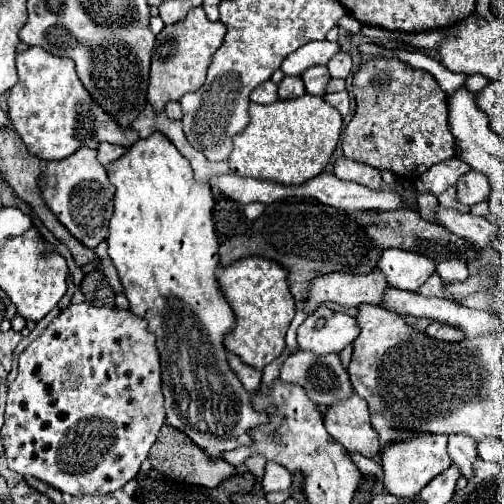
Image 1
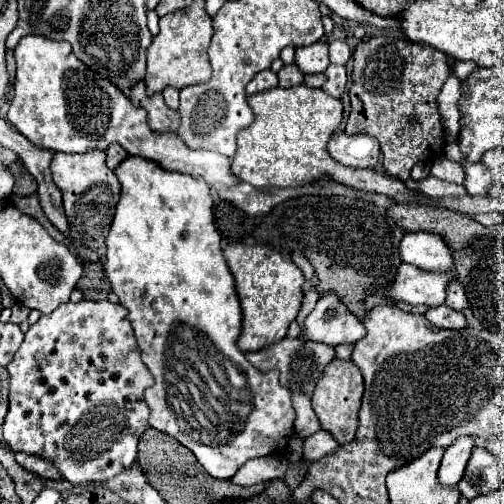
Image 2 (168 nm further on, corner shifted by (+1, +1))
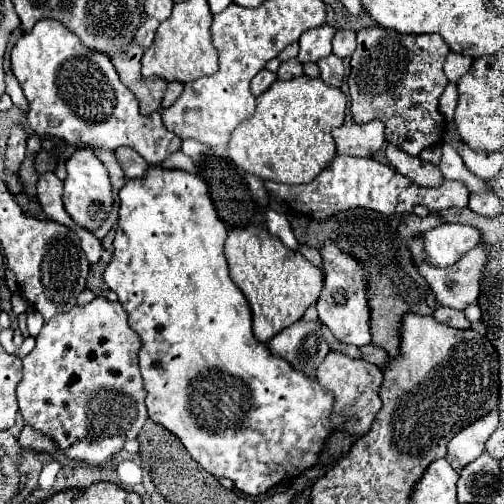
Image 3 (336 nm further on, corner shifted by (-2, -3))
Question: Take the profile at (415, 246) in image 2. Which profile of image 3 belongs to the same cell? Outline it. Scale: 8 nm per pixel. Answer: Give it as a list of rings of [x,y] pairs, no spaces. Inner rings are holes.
[[[441,223],[423,235],[427,263],[445,267],[457,263],[481,241],[479,229],[461,223]]]

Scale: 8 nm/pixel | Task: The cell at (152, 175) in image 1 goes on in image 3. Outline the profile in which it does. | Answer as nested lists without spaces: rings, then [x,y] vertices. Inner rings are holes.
[[[151,167],[149,169],[149,173],[147,173],[147,177],[143,177],[143,179],[129,179],[125,185],[123,185],[123,189],[119,191],[119,197],[121,197],[121,211],[119,211],[119,221],[117,221],[117,233],[115,233],[115,241],[113,241],[113,245],[115,245],[115,251],[113,251],[113,259],[111,259],[111,263],[107,265],[107,269],[105,269],[105,283],[107,283],[107,287],[111,289],[111,291],[115,291],[117,295],[119,295],[119,303],[123,305],[123,309],[127,311],[127,321],[129,321],[129,325],[137,331],[137,335],[141,337],[141,349],[139,349],[139,367],[141,367],[141,375],[143,375],[143,379],[145,379],[145,389],[147,389],[147,409],[149,409],[149,417],[153,419],[153,421],[157,421],[159,425],[163,425],[165,429],[169,429],[173,435],[177,435],[179,437],[179,441],[183,443],[183,447],[189,451],[189,455],[203,467],[203,469],[207,469],[211,475],[215,475],[215,477],[227,477],[227,479],[231,479],[233,481],[233,485],[239,489],[239,491],[243,491],[245,495],[263,495],[263,493],[267,493],[269,489],[273,489],[275,485],[279,485],[281,481],[287,481],[287,479],[295,479],[297,475],[301,475],[303,471],[307,471],[307,469],[311,469],[317,461],[319,461],[319,455],[321,455],[321,451],[323,451],[323,447],[325,447],[325,443],[327,443],[327,439],[333,435],[333,423],[331,423],[331,415],[333,415],[333,393],[329,391],[329,389],[325,389],[325,387],[321,387],[319,383],[317,383],[317,379],[313,379],[313,377],[309,377],[309,375],[305,375],[305,373],[301,373],[301,371],[295,371],[291,365],[289,365],[289,361],[285,361],[283,357],[277,357],[277,355],[273,355],[271,351],[269,351],[269,347],[263,343],[263,341],[257,341],[255,339],[255,335],[253,335],[253,319],[251,319],[251,307],[249,307],[249,301],[247,301],[247,297],[243,295],[243,291],[231,281],[231,277],[229,277],[229,269],[227,269],[227,259],[225,259],[225,255],[223,255],[223,243],[225,243],[225,239],[227,239],[227,229],[225,229],[225,223],[219,219],[219,215],[217,215],[217,211],[215,211],[215,207],[213,207],[213,203],[211,203],[211,197],[209,197],[209,189],[207,189],[207,185],[203,183],[203,179],[201,177],[197,177],[197,175],[193,175],[193,173],[187,173],[187,171],[179,171],[179,169],[161,169],[161,167]]]

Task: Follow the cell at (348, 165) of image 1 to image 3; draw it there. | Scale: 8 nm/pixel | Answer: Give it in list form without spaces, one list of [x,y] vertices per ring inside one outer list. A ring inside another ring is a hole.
[[[371,119],[367,123],[347,121],[333,129],[333,139],[337,151],[353,157],[371,157],[385,145],[385,125],[383,121]]]

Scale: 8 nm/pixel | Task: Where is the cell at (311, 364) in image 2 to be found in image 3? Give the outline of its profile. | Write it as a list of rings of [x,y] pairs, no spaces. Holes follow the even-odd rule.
[[[299,319],[293,325],[279,331],[271,341],[269,349],[273,355],[285,357],[297,371],[315,375],[319,363],[329,353],[329,345],[323,337],[323,323],[319,319]]]

